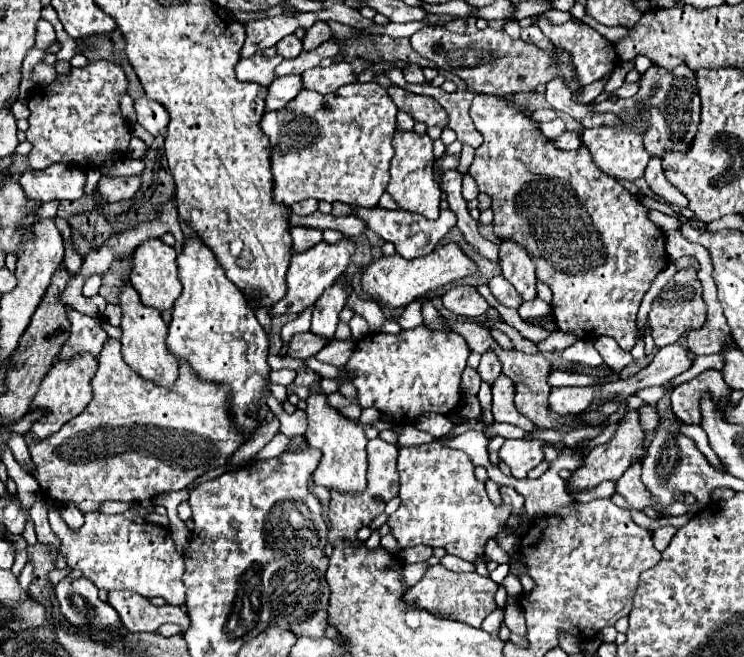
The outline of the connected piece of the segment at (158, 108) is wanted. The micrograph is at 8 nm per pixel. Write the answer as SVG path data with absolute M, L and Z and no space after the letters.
M149 98L135 100L135 112L137 112L137 122L151 136L165 136L167 124L169 124L169 114L159 102L153 102Z

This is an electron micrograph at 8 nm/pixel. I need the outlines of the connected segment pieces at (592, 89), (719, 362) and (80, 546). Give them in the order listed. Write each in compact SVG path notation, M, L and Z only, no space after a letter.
M611 72L606 74L601 80L584 86L583 90L579 94L572 96L572 100L578 104L589 104L603 92L605 83L610 78L610 76Z
M719 353L697 356L691 368L689 368L679 376L673 378L668 384L676 387L681 383L687 382L697 377L701 372L709 368L715 368L721 371L724 363L724 358Z
M57 510L49 512L49 524L61 542L59 552L65 556L67 566L83 572L83 576L89 578L99 590L131 590L145 598L161 596L171 606L185 604L185 586L181 580L185 564L183 556L175 550L167 528L145 520L87 512L85 524L79 530L73 530L65 524Z

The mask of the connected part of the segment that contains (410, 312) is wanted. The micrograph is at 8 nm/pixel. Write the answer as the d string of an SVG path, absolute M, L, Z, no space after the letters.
M419 298L419 300L411 302L411 304L405 308L405 312L403 312L401 318L399 318L399 324L401 324L403 330L421 326L421 322L423 322L423 318L421 318L421 306L423 306L425 300L433 300L433 298Z

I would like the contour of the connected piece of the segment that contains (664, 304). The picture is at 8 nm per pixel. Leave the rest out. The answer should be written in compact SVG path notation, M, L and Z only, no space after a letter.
M683 268L679 270L659 292L659 296L653 300L651 312L649 312L649 322L653 328L653 340L657 348L663 348L667 344L673 344L679 340L683 332L697 330L705 324L707 320L707 306L701 296L701 282L697 278L695 268Z

